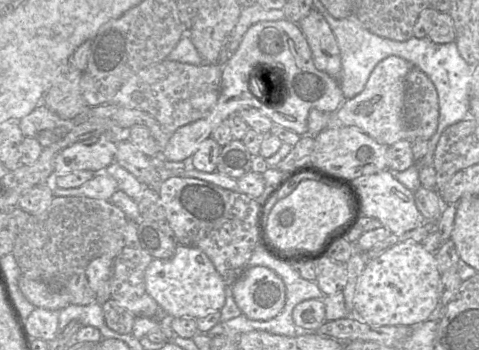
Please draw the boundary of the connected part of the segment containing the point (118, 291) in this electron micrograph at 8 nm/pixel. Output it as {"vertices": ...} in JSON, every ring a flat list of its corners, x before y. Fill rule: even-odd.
{"vertices":[[127,220,125,228,125,245,114,258,113,273,110,284,110,298,129,310,136,317,142,316,159,322,168,322,169,317,159,304,149,295,145,285,145,272,154,258,141,246,138,238,138,224]]}

